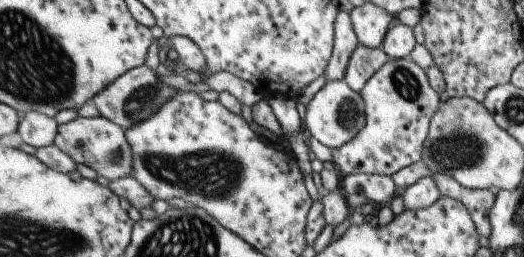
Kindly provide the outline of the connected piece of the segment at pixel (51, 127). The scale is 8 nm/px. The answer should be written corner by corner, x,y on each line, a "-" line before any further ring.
29,111
21,116
17,131
25,144
41,148
54,144
58,128
57,122
50,116

